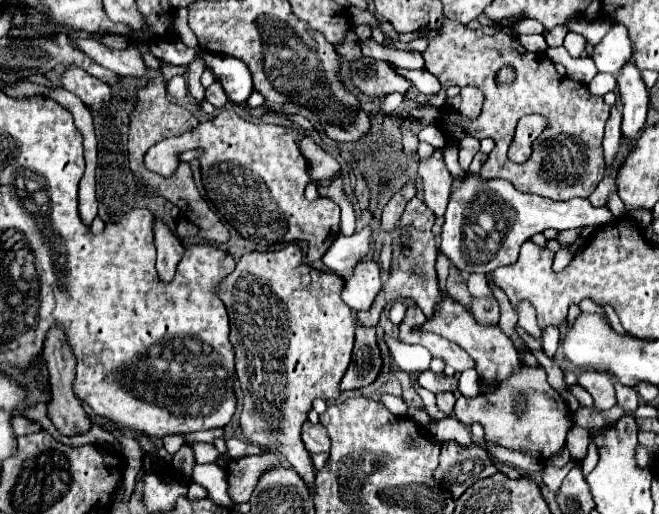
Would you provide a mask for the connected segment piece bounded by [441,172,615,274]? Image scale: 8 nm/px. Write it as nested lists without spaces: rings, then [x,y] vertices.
[[[467,172],[467,176],[461,178],[461,186],[449,196],[441,232],[441,252],[445,252],[459,270],[489,274],[493,268],[517,262],[521,244],[545,228],[559,232],[585,226],[599,228],[613,220],[615,216],[605,206],[595,208],[587,198],[553,202],[535,194],[523,194],[507,180],[481,180],[479,174]]]

